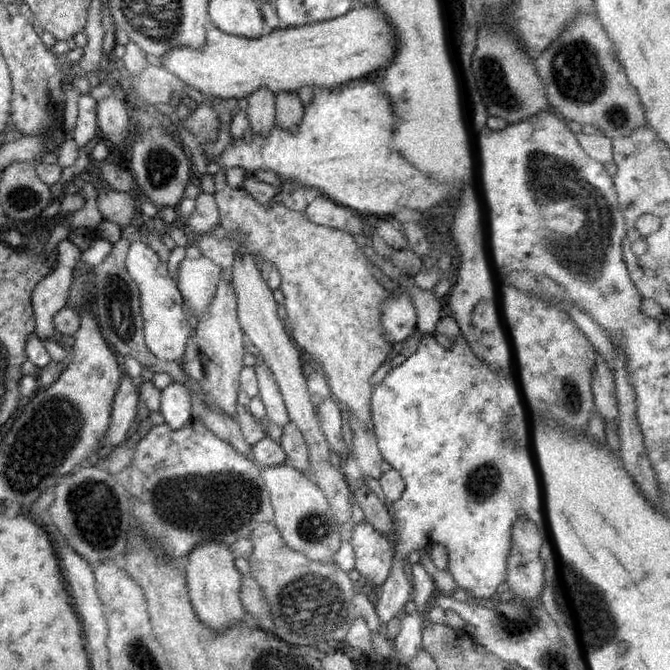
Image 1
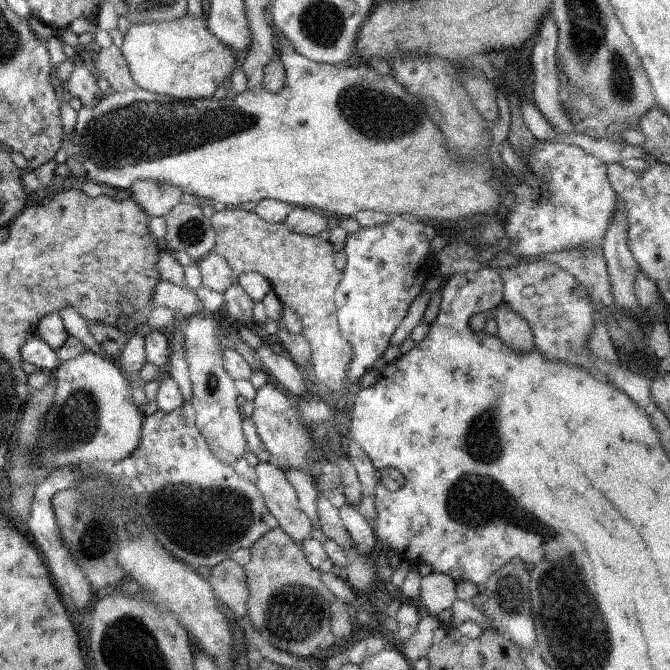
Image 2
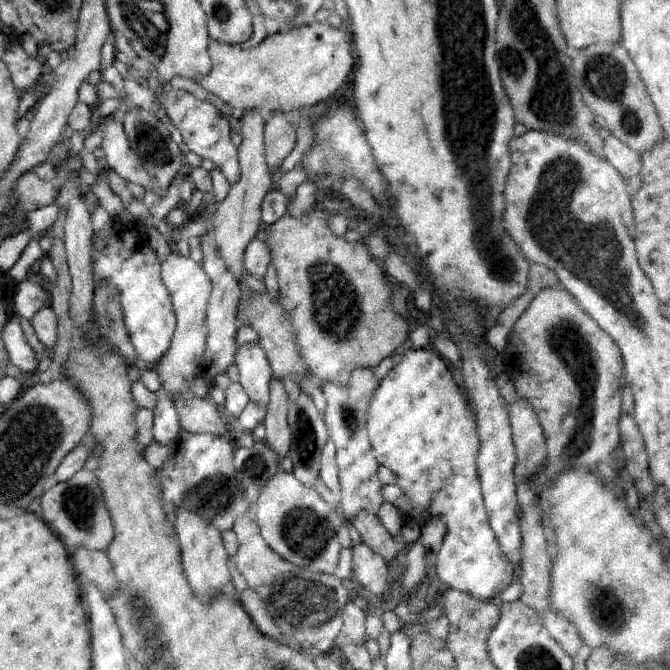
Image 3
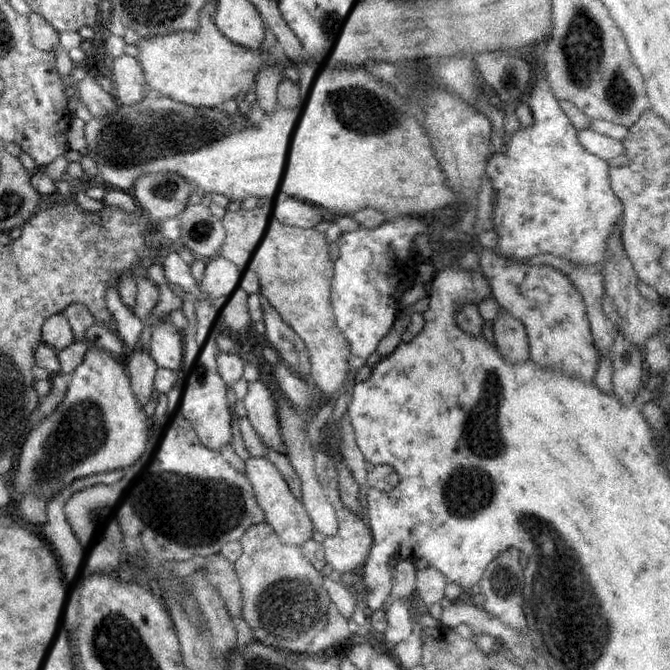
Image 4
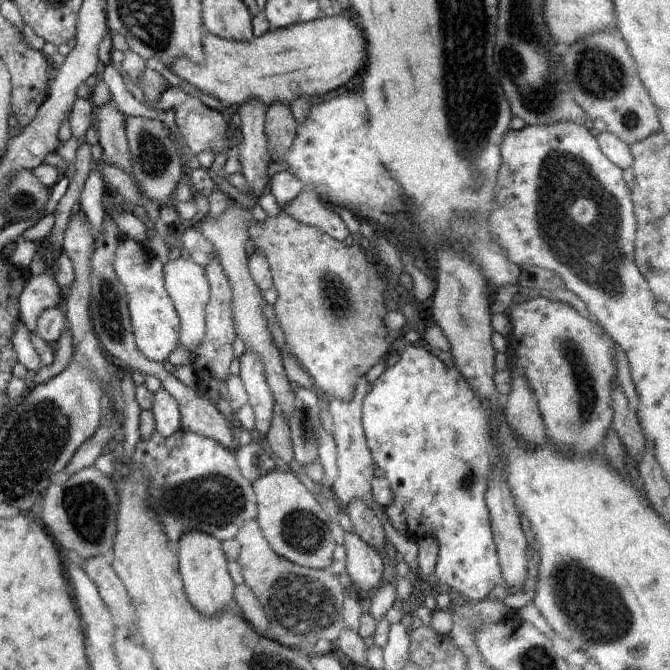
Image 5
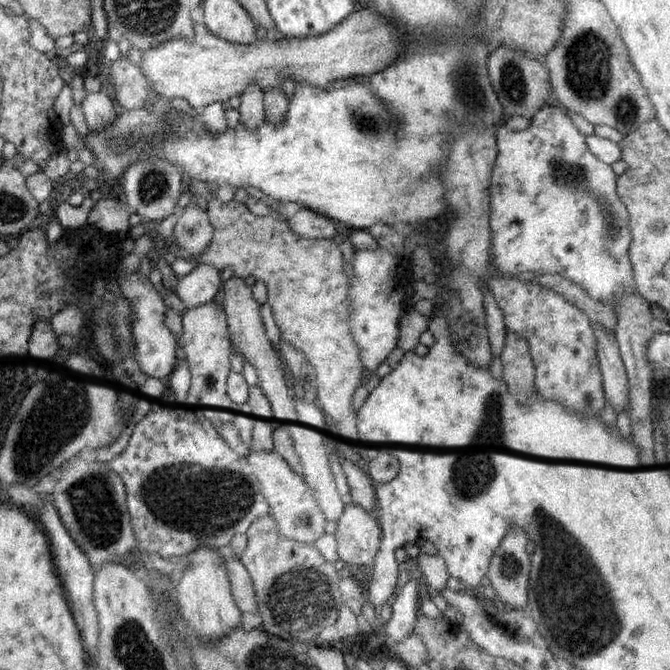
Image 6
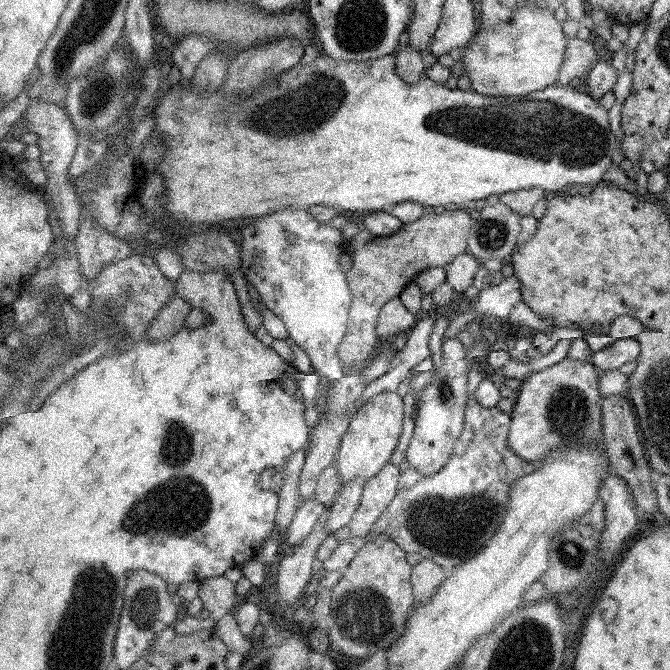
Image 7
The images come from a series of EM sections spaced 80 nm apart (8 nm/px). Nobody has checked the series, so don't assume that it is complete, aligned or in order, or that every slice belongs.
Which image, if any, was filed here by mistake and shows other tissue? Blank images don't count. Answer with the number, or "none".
none

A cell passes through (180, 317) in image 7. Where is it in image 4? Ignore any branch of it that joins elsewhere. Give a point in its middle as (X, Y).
(511, 339)

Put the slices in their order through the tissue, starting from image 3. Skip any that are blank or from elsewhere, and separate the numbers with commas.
3, 5, 1, 6, 4, 2, 7

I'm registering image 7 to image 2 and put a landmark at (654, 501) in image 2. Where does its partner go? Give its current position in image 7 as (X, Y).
(3, 502)

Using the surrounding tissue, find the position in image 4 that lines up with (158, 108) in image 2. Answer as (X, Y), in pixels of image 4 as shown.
(166, 112)

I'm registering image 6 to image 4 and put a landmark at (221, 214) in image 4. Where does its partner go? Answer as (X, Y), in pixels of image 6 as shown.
(211, 217)

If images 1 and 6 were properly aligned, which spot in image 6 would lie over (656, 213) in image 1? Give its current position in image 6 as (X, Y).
(664, 216)

